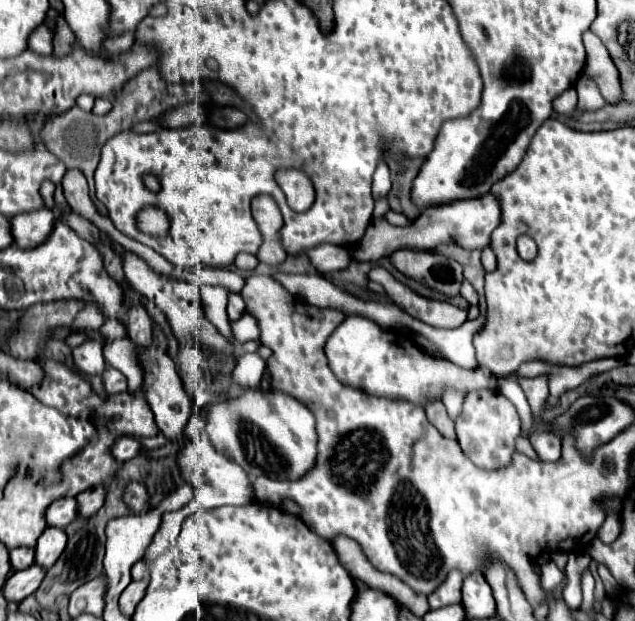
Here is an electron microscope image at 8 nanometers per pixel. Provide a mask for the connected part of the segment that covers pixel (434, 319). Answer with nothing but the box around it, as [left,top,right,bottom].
[368,268,466,328]

